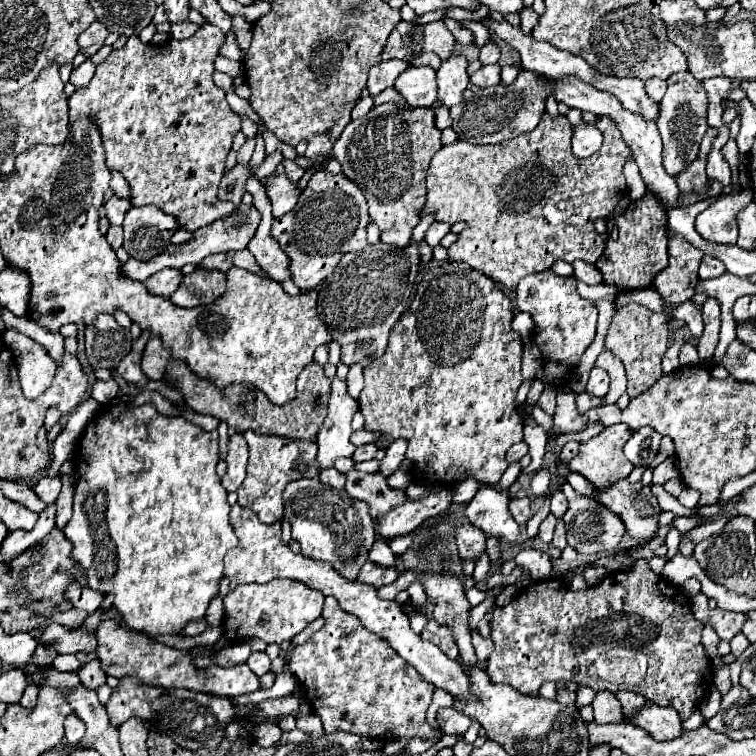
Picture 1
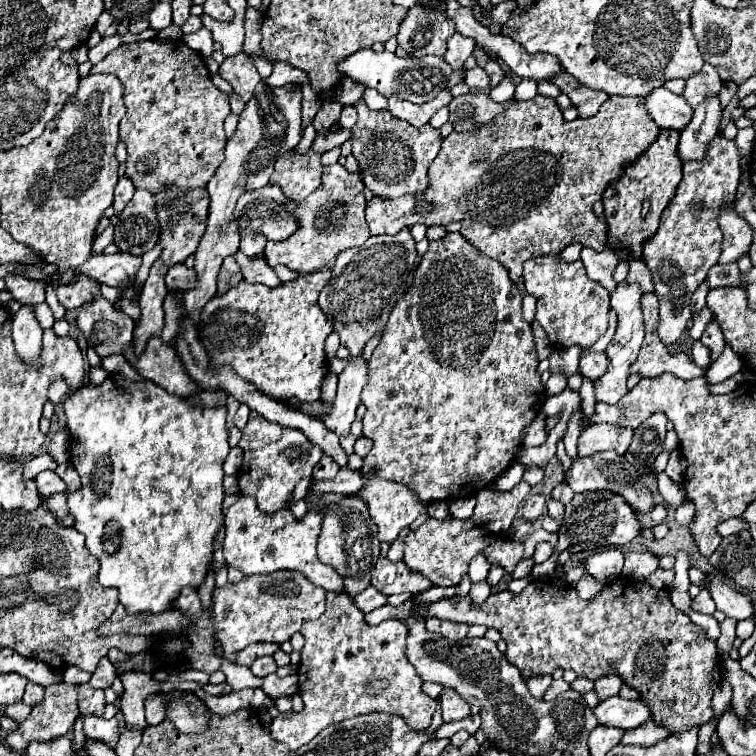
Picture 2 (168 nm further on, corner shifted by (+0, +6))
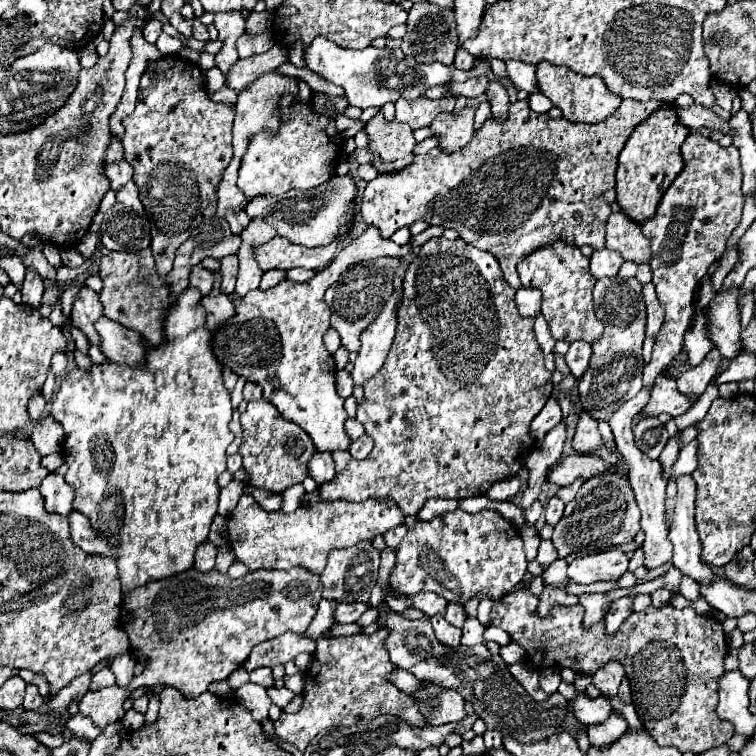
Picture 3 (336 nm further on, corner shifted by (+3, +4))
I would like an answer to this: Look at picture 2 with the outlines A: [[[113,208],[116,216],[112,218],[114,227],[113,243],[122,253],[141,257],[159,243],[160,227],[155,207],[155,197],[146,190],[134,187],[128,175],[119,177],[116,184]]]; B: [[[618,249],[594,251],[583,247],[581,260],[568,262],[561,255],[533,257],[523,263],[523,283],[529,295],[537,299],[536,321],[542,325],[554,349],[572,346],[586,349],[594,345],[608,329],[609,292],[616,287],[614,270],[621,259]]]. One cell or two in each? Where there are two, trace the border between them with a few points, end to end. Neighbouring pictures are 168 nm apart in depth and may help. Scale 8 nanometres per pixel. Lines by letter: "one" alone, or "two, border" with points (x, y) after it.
A: two, border (136, 189), (133, 191), (131, 199), (116, 215)
B: two, border (581, 260), (585, 268), (585, 274), (599, 282), (608, 292)

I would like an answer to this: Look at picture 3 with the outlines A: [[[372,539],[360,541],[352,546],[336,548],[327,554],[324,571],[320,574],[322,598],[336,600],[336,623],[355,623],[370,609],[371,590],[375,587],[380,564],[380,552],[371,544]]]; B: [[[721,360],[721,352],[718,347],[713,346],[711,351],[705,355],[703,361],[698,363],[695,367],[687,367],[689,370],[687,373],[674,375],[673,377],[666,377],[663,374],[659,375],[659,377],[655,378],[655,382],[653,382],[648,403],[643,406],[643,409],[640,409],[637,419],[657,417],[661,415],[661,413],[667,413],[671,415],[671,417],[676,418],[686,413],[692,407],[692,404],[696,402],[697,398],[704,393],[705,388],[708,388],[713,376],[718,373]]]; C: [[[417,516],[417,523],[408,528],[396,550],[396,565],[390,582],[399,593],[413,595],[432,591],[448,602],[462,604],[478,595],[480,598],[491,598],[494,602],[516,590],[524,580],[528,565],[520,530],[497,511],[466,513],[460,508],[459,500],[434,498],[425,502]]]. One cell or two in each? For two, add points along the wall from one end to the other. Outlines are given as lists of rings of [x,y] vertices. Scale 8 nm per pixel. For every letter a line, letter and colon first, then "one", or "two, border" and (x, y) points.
A: two, border (338, 602), (343, 600), (362, 601), (368, 604)
B: two, border (677, 375), (676, 385), (678, 390), (690, 393), (696, 399)
C: two, border (459, 509), (450, 510), (440, 516), (427, 520), (418, 520)

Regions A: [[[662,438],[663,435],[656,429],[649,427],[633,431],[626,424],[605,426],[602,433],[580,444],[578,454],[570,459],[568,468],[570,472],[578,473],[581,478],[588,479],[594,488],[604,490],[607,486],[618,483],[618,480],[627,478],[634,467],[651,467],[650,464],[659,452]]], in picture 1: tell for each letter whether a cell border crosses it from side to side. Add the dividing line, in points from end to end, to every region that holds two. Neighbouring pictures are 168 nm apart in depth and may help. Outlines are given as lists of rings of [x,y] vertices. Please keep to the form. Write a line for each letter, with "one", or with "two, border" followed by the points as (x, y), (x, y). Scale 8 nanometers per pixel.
A: two, border (633, 431), (623, 445), (622, 452), (634, 466)

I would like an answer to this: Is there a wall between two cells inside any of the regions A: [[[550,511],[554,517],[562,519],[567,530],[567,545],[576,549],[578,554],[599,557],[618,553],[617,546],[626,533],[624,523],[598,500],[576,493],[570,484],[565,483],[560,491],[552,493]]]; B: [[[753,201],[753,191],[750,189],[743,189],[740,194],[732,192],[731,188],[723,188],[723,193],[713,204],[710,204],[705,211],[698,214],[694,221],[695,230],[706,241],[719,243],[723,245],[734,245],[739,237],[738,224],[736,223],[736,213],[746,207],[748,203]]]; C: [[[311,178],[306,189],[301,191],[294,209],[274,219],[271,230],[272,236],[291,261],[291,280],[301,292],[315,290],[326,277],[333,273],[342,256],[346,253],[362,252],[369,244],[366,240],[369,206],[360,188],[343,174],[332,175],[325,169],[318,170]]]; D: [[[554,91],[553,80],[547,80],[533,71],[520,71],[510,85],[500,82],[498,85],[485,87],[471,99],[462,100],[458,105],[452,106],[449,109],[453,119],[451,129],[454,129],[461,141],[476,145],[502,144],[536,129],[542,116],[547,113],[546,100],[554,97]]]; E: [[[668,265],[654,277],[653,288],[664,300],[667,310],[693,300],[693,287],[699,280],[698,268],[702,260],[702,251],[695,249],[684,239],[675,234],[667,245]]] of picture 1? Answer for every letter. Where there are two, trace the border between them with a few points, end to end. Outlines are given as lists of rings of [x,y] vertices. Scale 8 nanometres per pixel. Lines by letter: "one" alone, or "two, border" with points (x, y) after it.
A: two, border (561, 490), (567, 503), (567, 509), (562, 517)
B: one
C: one
D: one
E: one

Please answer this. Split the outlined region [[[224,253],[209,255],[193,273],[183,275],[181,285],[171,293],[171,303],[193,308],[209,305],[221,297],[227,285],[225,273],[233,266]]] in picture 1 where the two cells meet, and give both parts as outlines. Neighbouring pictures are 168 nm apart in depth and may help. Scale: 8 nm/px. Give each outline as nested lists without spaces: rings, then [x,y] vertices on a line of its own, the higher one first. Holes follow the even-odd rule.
[[[225,252],[215,253],[213,255],[209,255],[205,258],[200,264],[198,264],[198,268],[207,269],[207,270],[216,270],[221,273],[226,273],[228,269],[232,268],[233,262],[230,258],[224,255]]]
[[[196,268],[193,273],[183,275],[181,285],[169,300],[173,305],[187,308],[209,305],[223,295],[226,285],[225,273]]]

